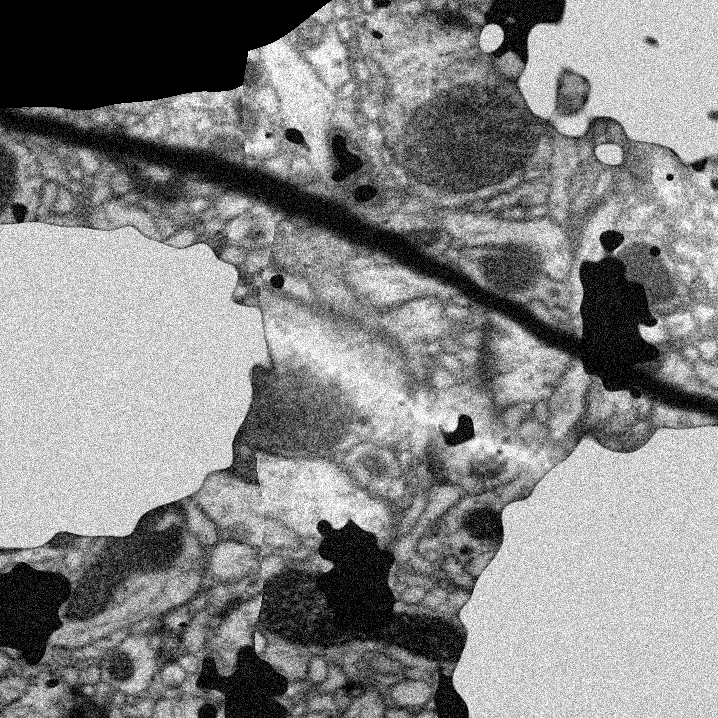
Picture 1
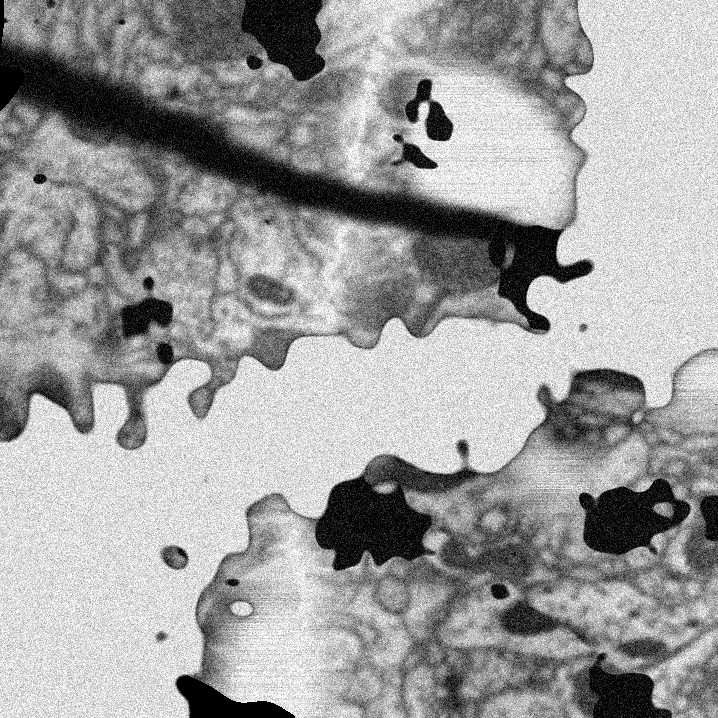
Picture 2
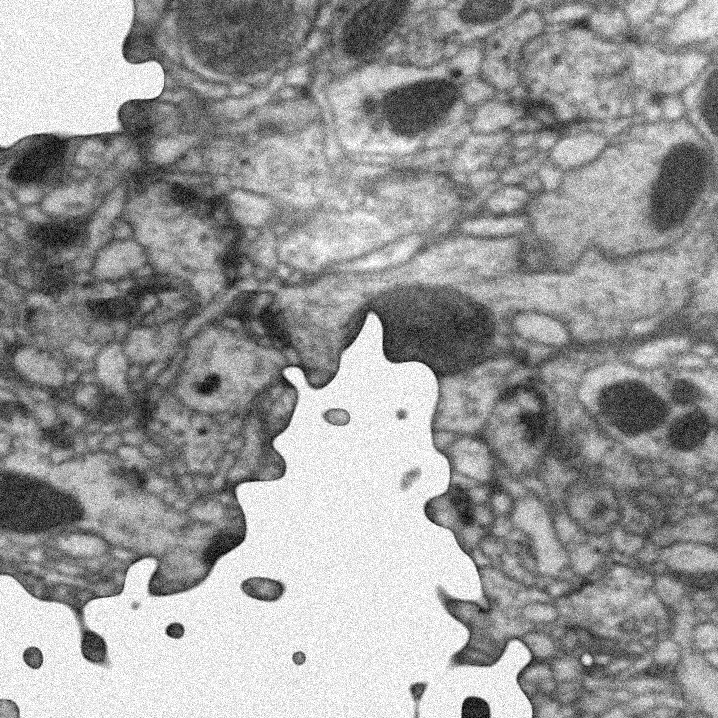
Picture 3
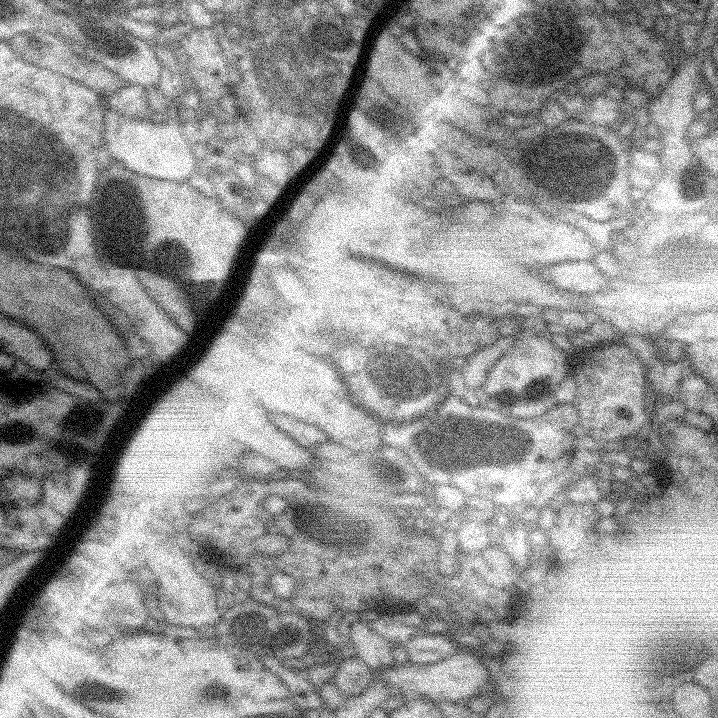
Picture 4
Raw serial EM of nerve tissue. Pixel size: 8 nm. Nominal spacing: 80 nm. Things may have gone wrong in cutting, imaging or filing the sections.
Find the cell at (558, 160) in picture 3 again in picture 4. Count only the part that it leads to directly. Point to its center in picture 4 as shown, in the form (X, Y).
(158, 151)

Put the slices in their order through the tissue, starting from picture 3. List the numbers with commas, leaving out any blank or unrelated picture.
3, 1, 2, 4

